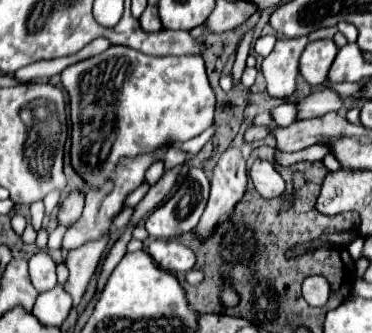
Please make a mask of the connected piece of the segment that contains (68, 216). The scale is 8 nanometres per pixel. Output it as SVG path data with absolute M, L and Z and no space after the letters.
M71 189L67 193L67 197L63 199L61 209L59 209L59 223L61 225L71 225L73 221L77 221L81 217L83 197L85 197L85 193L81 189Z

